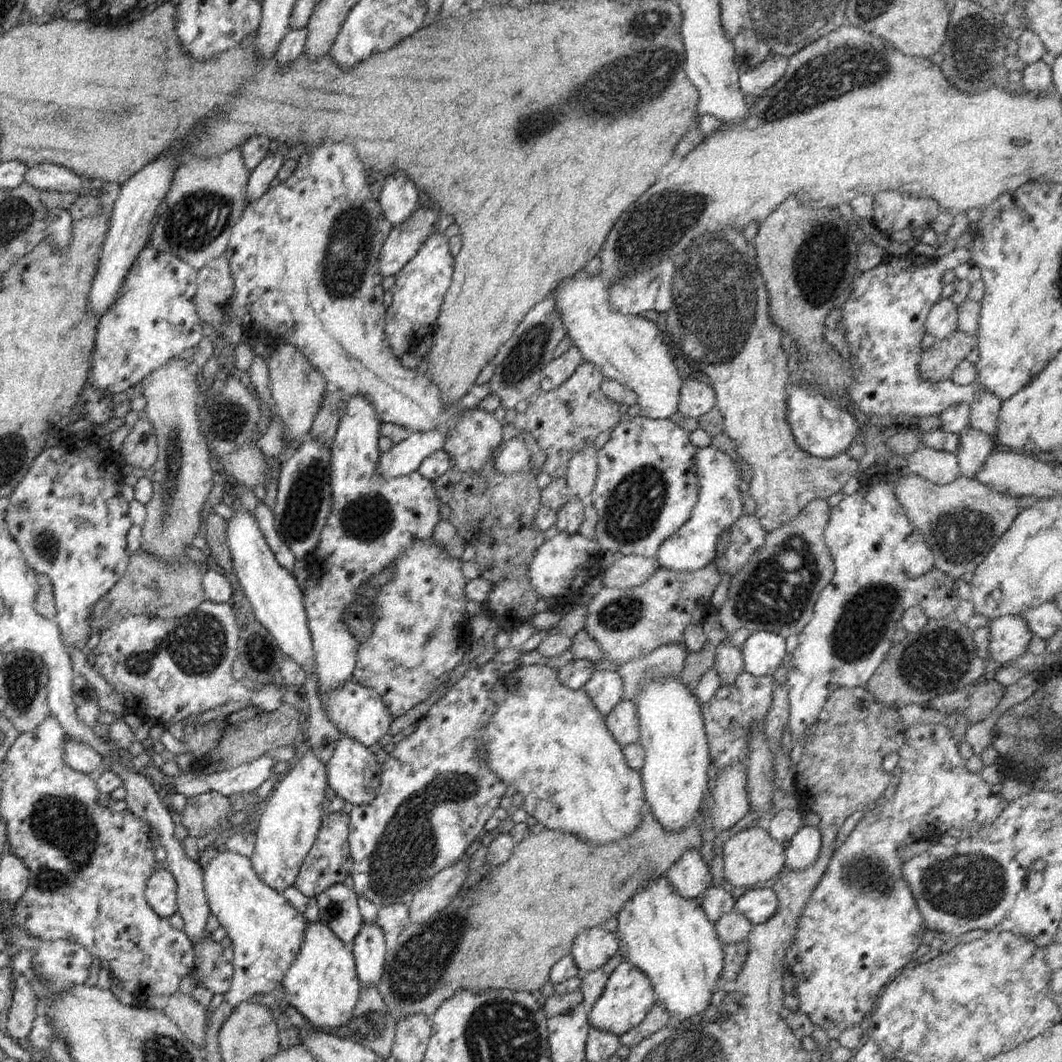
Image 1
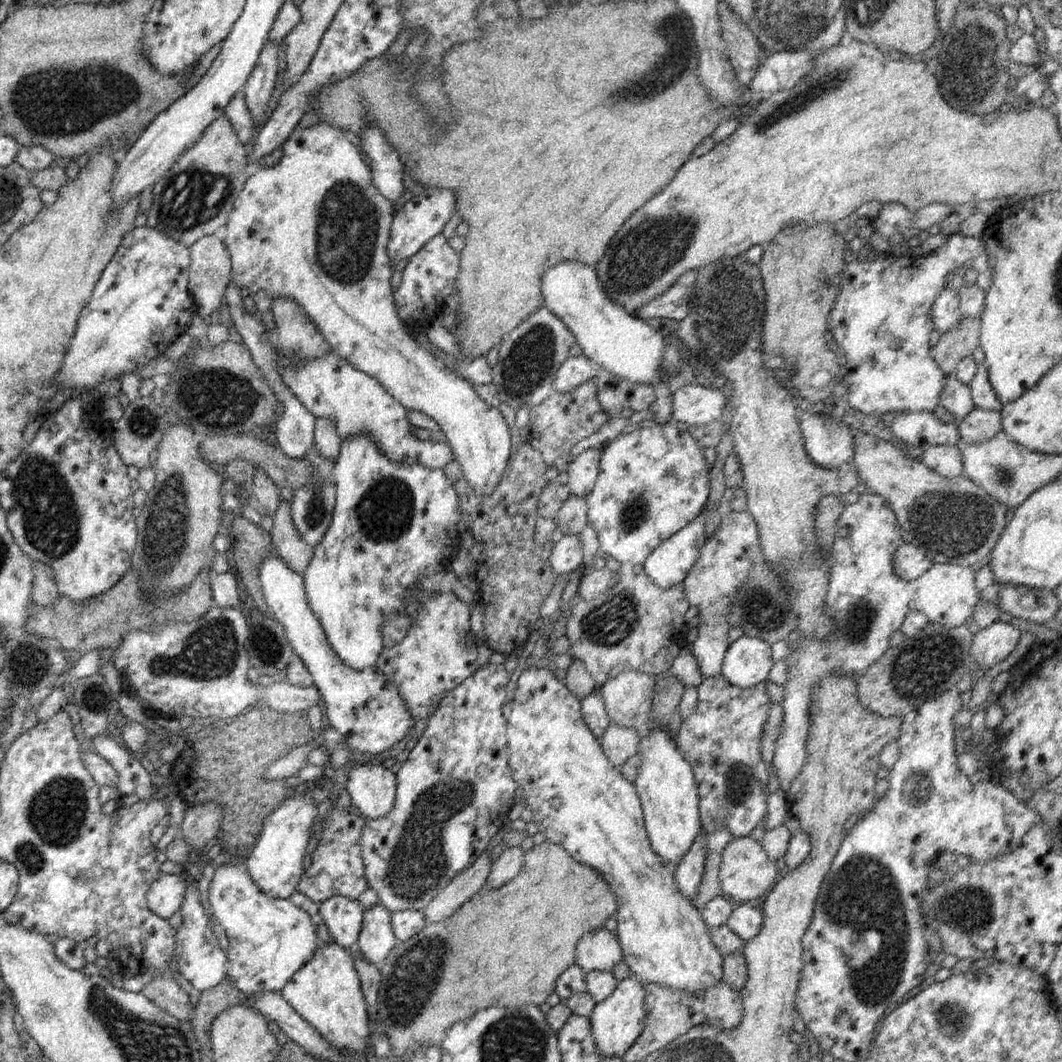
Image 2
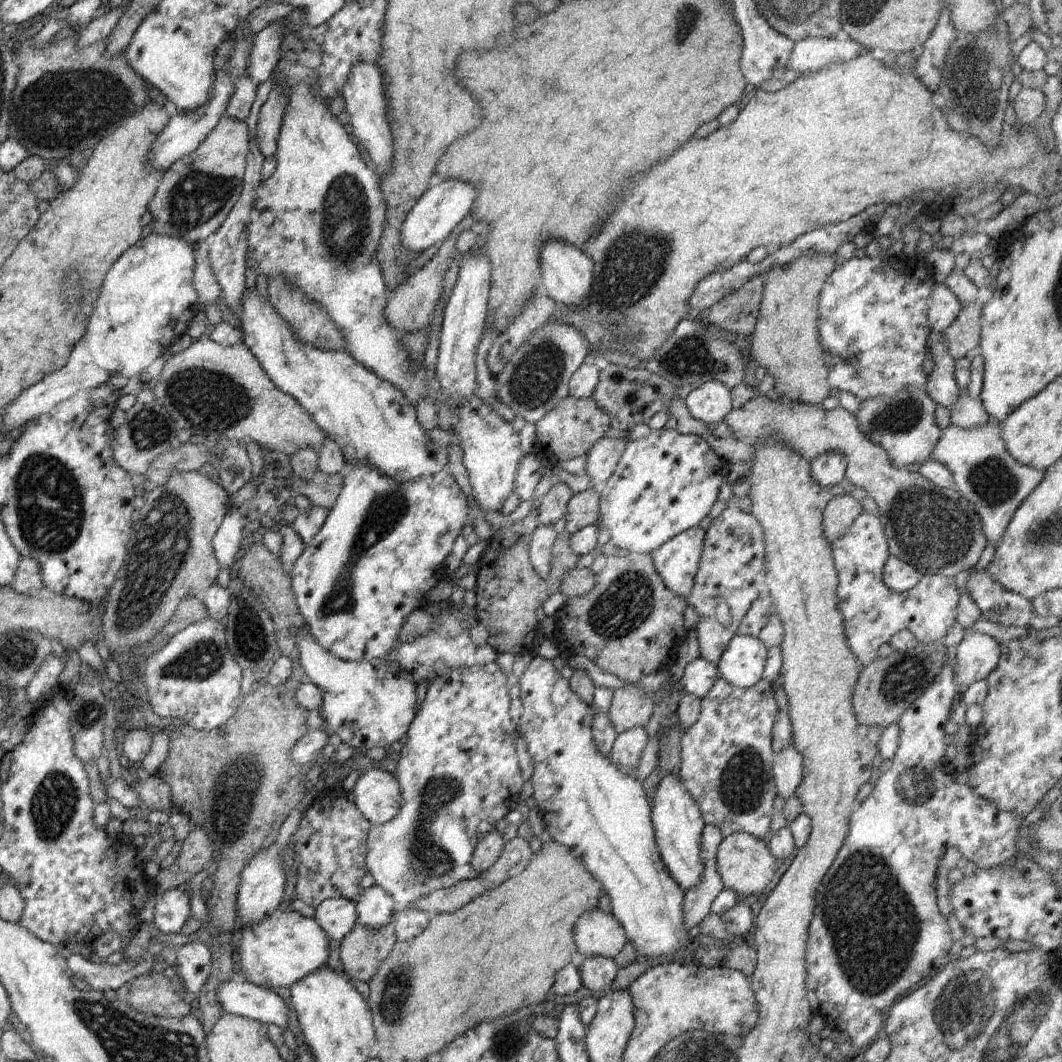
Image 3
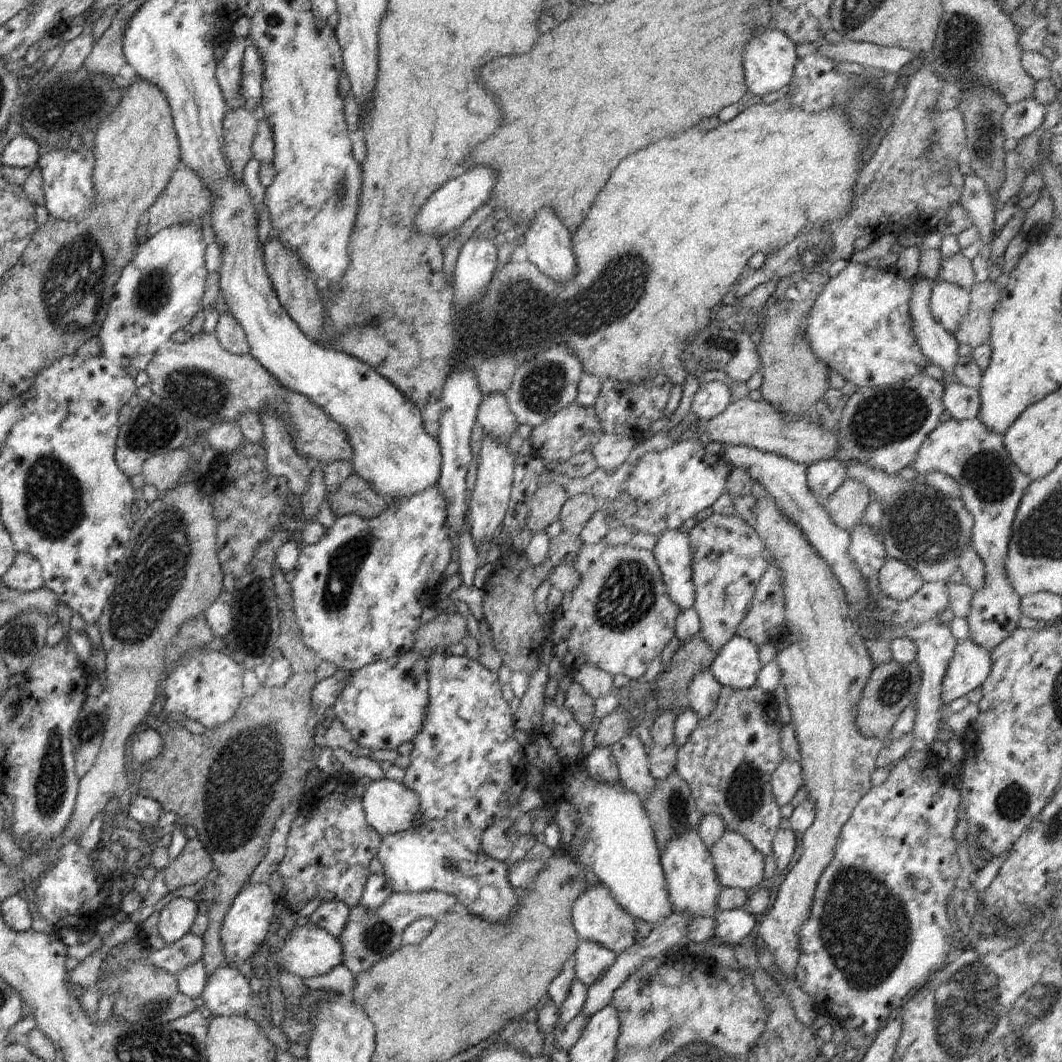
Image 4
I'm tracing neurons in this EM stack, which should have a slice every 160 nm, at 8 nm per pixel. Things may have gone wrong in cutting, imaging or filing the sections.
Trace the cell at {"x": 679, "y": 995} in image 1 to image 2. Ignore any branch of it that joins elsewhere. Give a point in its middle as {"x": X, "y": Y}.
{"x": 579, "y": 800}

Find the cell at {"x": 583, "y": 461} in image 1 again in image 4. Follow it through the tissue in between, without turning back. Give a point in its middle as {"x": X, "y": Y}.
{"x": 612, "y": 451}

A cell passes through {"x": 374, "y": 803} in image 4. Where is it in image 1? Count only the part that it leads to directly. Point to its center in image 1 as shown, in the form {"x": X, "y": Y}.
{"x": 354, "y": 774}

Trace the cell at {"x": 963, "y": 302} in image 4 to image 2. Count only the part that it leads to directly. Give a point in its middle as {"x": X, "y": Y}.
{"x": 946, "y": 313}

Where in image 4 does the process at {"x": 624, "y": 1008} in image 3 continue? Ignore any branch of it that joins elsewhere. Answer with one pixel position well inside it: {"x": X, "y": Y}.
{"x": 593, "y": 1057}

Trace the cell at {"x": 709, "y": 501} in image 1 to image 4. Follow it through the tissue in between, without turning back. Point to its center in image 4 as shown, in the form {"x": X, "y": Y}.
{"x": 673, "y": 554}

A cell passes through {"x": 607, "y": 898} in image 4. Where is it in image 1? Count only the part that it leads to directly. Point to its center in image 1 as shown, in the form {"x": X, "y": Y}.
{"x": 594, "y": 949}

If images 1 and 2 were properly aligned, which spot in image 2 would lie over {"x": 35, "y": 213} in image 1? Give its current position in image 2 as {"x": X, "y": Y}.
{"x": 23, "y": 195}

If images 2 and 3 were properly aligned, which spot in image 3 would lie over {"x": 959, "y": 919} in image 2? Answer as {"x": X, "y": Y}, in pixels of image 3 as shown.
{"x": 963, "y": 904}

